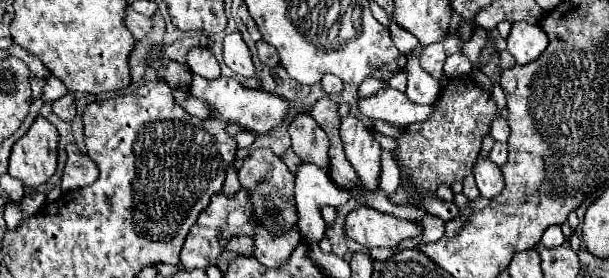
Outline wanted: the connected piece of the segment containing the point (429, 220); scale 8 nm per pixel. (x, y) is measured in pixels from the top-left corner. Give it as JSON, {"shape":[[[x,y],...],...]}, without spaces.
{"shape":[[[426,215],[420,225],[424,227],[424,233],[416,239],[408,239],[408,241],[402,241],[398,247],[400,249],[410,249],[410,247],[418,247],[420,243],[432,243],[432,241],[438,241],[442,235],[444,235],[444,221],[440,217],[434,217],[434,215]]]}

